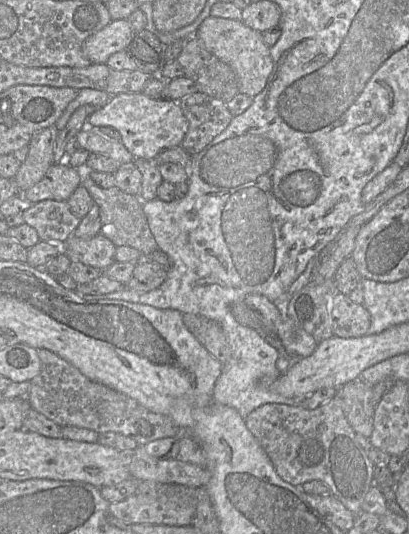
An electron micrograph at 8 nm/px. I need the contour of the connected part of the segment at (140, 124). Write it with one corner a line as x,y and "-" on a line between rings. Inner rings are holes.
139,92
115,95
104,107
98,108
87,118
86,127
112,127
119,132
121,142
135,159
154,160
160,151
181,145
189,122
178,102
170,99
155,100

